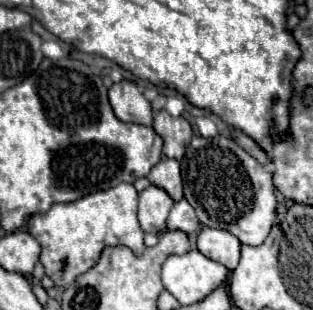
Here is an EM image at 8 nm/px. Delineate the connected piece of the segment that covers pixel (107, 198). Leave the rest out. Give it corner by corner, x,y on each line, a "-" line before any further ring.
120,183
106,191
90,193
72,203
56,203
46,213
28,221
30,235
40,243
40,263
58,287
68,287
74,279
96,265
104,247
128,247
134,255
142,255
144,231
136,219
138,193
134,185

